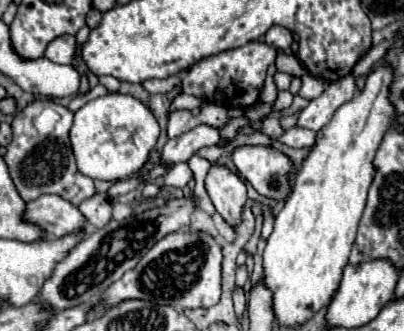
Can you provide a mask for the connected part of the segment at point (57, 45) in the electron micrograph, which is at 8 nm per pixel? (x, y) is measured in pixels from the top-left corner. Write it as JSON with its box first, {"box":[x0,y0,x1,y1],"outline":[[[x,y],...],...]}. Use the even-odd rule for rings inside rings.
{"box":[44,35,76,65],"outline":[[[72,35],[56,37],[44,51],[44,57],[58,65],[70,65],[74,55],[76,55],[76,39]]]}

